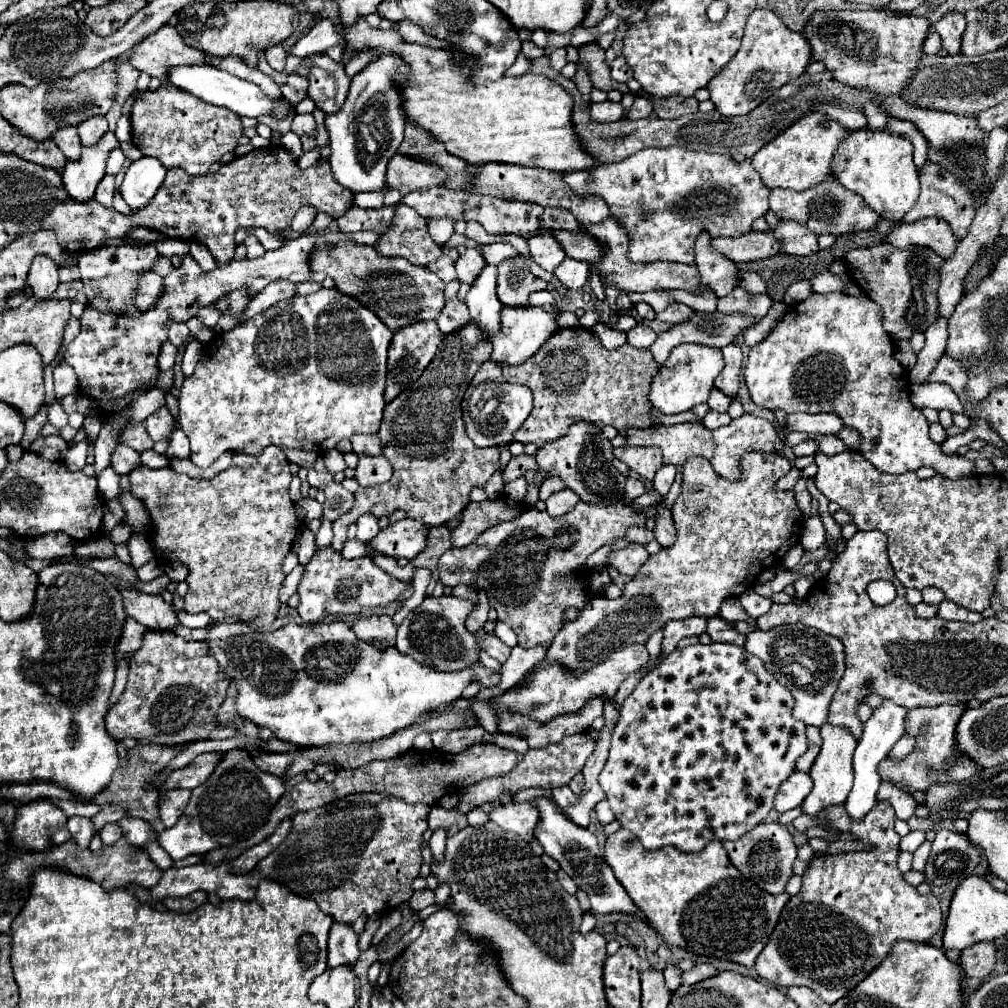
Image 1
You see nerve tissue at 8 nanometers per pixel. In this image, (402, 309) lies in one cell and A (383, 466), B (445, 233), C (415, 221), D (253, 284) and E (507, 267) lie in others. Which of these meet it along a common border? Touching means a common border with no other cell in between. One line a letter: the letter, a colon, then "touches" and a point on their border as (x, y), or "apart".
A: apart
B: apart
C: touches (398, 256)
D: touches (310, 252)
E: apart

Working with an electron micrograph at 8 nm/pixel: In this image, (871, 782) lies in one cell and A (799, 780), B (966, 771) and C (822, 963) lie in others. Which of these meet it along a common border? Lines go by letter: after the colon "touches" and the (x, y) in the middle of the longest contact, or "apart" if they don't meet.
A: apart
B: touches (877, 769)
C: touches (857, 817)

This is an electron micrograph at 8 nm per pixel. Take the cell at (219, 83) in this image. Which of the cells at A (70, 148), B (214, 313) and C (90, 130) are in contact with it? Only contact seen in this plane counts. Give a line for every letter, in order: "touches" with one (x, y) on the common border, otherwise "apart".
A: apart
B: apart
C: apart

